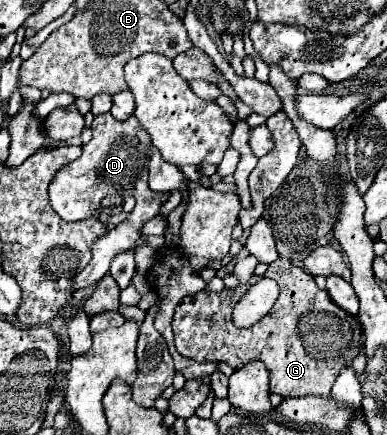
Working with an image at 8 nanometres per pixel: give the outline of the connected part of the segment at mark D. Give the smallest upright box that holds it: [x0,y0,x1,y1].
[48,113,170,289]

